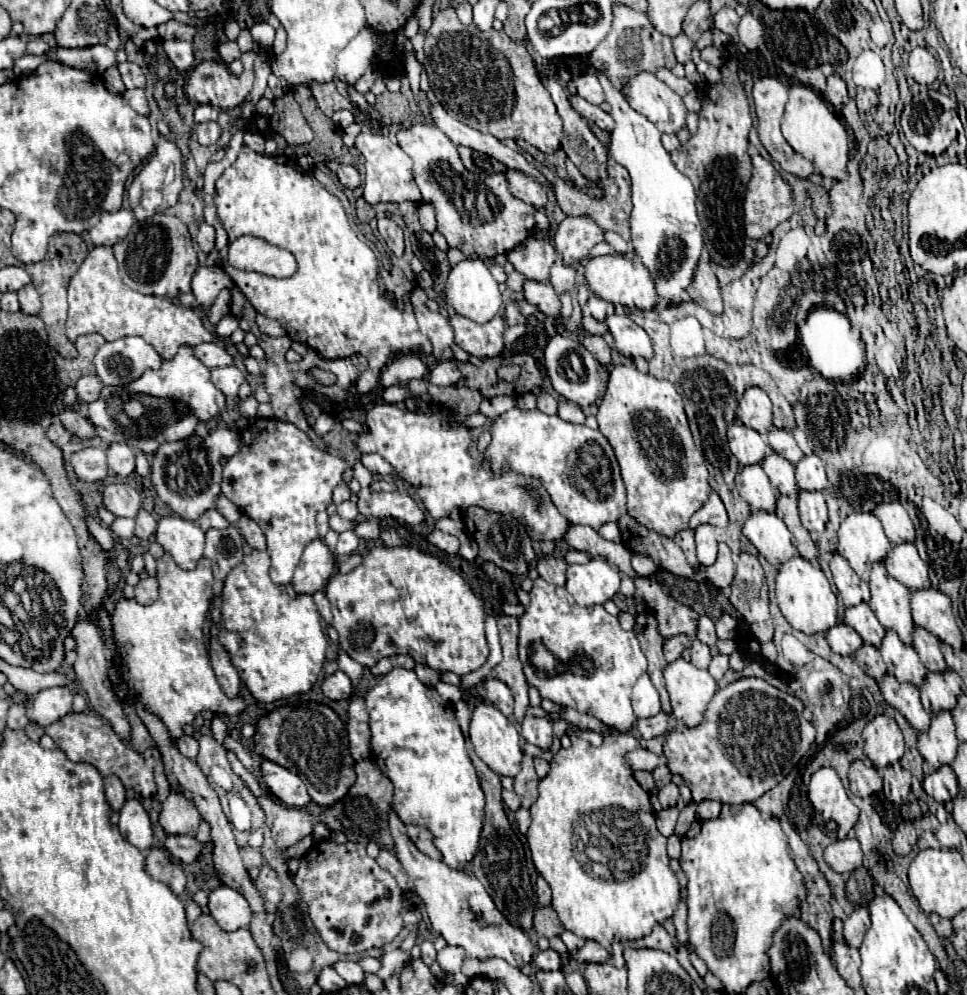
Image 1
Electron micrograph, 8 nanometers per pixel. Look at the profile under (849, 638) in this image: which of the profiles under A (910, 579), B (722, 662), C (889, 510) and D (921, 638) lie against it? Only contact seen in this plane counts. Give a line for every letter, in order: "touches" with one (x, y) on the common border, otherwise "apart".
A: apart
B: apart
C: apart
D: apart

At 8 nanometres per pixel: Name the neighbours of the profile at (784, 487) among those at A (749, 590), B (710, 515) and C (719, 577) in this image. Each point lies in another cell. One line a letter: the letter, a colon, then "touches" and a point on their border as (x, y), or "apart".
A: apart
B: apart
C: apart

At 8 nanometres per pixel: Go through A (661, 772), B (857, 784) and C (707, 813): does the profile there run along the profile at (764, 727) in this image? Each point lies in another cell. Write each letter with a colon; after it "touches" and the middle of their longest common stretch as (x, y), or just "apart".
A: touches (667, 766)
B: apart
C: touches (711, 799)

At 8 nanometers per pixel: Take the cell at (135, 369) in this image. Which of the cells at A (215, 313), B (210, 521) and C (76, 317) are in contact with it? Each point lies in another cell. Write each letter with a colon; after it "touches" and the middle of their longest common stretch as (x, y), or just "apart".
A: apart
B: apart
C: touches (142, 339)

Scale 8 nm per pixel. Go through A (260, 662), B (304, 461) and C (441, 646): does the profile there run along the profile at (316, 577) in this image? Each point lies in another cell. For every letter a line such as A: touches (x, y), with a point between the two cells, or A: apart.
A: touches (304, 593)
B: touches (300, 557)
C: touches (328, 580)

